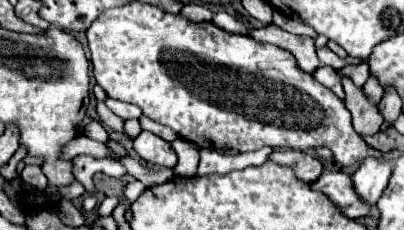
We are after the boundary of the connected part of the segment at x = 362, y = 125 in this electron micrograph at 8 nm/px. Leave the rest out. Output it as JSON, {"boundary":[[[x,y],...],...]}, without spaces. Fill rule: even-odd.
{"boundary":[[[343,79],[345,89],[345,107],[351,111],[353,127],[359,135],[375,135],[379,133],[383,125],[383,117],[379,115],[379,109],[369,103],[361,89],[357,89],[349,79]]]}

